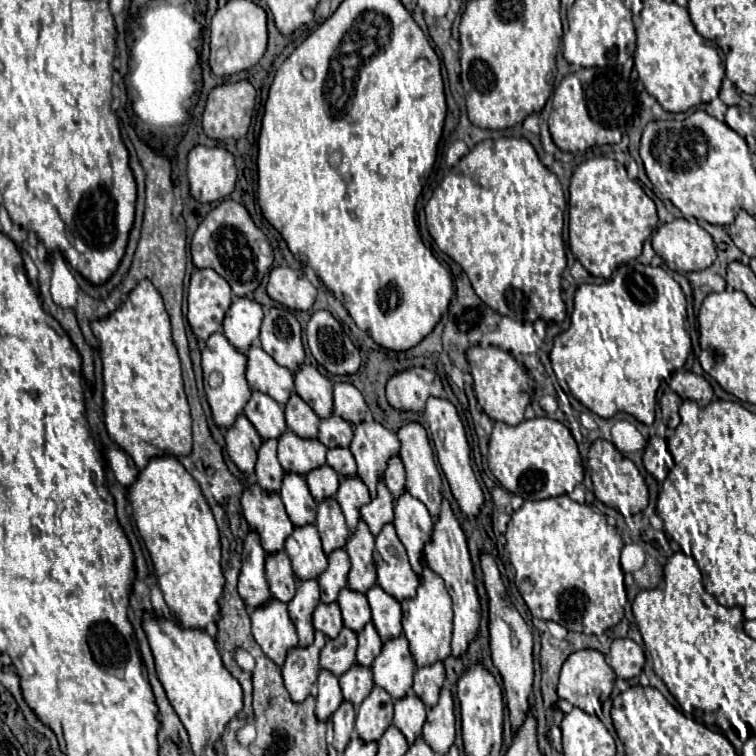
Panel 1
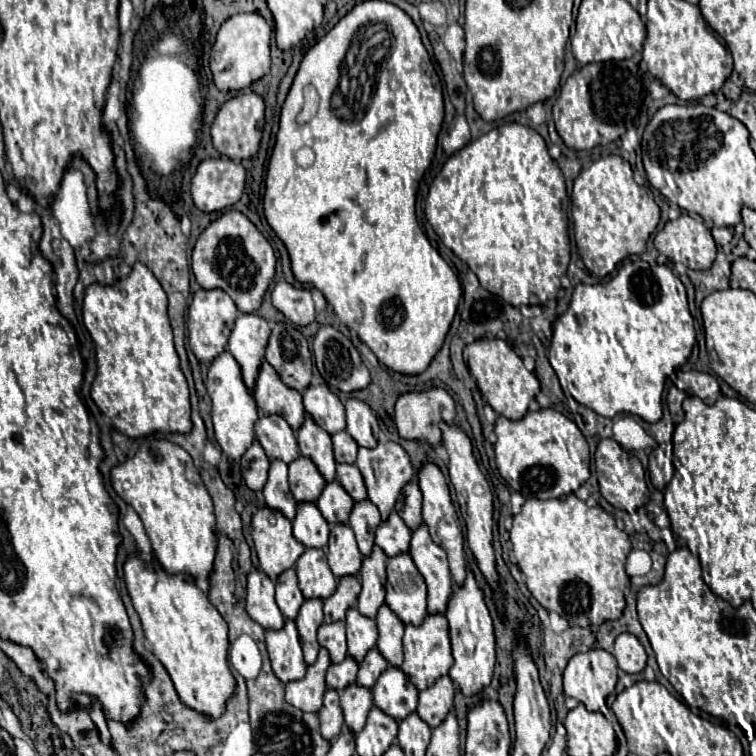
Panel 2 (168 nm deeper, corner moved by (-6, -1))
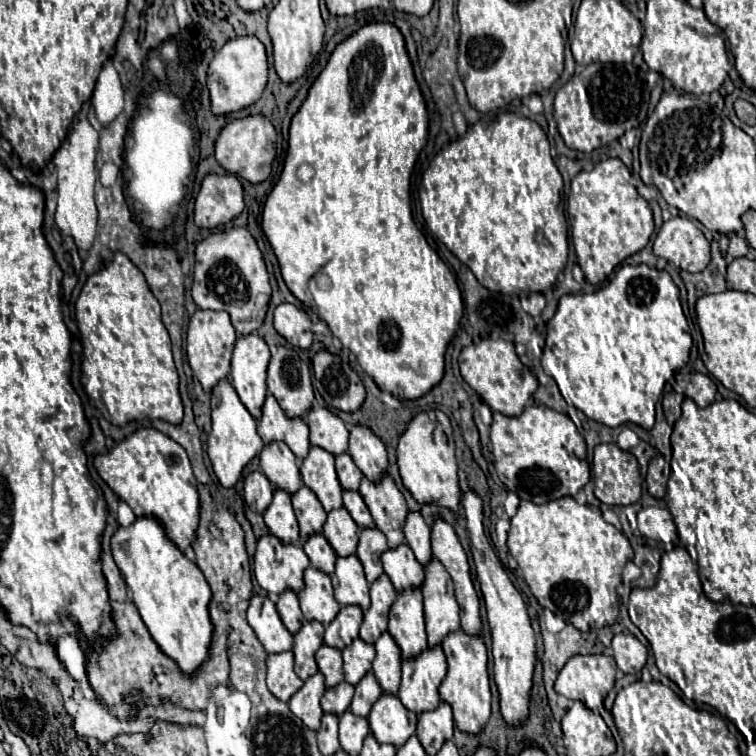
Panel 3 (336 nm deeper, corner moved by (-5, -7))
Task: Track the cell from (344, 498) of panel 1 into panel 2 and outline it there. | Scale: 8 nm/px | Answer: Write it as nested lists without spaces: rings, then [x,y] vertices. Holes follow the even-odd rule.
[[[360,501],[354,505],[354,509],[350,513],[350,527],[356,533],[358,549],[364,557],[368,557],[372,553],[374,529],[378,529],[380,523],[382,523],[380,513],[378,513],[378,509],[374,509],[374,505],[370,501]]]

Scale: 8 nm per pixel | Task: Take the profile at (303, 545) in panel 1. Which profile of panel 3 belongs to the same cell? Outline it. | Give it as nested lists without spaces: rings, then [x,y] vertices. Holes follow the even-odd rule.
[[[307,567],[303,581],[305,581],[305,587],[297,595],[299,595],[299,603],[305,619],[329,625],[337,615],[337,611],[341,609],[341,605],[333,597],[329,575],[315,567]]]

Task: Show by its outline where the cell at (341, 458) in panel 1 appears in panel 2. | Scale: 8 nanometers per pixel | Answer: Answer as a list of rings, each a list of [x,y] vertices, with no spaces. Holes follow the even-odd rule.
[[[340,463],[338,467],[338,473],[336,473],[336,479],[338,483],[344,487],[344,491],[358,503],[358,501],[364,501],[366,499],[366,485],[364,485],[364,479],[362,479],[362,473],[356,465],[346,465],[346,463]]]

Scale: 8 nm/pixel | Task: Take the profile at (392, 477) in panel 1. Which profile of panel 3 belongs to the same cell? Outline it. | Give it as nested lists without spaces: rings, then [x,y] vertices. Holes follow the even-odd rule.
[[[409,511],[403,531],[405,531],[407,545],[413,549],[417,561],[419,561],[421,565],[429,563],[429,559],[433,557],[433,553],[431,553],[431,541],[429,541],[431,529],[429,529],[429,525],[425,523],[425,519],[421,517],[419,511]]]

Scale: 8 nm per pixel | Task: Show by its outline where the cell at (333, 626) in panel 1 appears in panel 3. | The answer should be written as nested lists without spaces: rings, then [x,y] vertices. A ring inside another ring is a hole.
[[[323,643],[317,649],[315,659],[317,659],[319,671],[325,675],[325,683],[329,687],[343,681],[343,659],[341,659],[341,651],[337,647],[329,647]]]

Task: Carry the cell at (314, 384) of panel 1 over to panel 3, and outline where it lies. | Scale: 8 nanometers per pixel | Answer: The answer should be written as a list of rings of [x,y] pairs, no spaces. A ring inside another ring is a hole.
[[[311,407],[307,413],[307,425],[311,445],[323,447],[333,455],[347,451],[349,441],[347,425],[327,407]]]

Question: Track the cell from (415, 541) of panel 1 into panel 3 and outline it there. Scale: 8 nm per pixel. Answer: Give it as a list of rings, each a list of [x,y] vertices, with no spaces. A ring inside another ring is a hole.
[[[431,559],[425,567],[425,579],[421,585],[425,603],[425,625],[429,635],[429,647],[441,643],[449,631],[459,629],[459,605],[453,595],[453,581],[445,567]]]

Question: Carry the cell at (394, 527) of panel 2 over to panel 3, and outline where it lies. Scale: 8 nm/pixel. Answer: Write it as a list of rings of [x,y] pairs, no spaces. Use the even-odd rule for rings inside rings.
[[[407,543],[387,549],[381,555],[381,561],[397,591],[401,591],[401,587],[421,587],[421,563],[415,559]]]

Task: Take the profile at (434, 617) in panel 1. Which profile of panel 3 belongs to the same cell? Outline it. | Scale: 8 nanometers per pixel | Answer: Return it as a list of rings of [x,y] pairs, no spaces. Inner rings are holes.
[[[441,645],[427,647],[419,655],[403,661],[403,677],[397,697],[413,711],[431,711],[441,701],[439,685],[447,675],[447,661]]]

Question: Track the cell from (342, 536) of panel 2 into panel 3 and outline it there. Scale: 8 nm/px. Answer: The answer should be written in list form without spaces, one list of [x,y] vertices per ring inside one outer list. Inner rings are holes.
[[[357,555],[337,557],[331,581],[335,589],[335,599],[341,605],[359,605],[361,609],[369,607],[369,583]]]

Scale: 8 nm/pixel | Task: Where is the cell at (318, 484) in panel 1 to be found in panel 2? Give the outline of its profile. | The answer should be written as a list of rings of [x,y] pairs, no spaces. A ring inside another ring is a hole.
[[[332,481],[324,487],[316,505],[330,525],[334,525],[334,521],[342,521],[342,525],[346,525],[354,501],[350,501],[350,495],[342,489],[342,485],[338,485],[338,481]]]

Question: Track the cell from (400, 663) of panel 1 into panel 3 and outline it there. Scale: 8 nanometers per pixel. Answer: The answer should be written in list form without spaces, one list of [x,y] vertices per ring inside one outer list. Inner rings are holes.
[[[383,693],[369,713],[369,729],[379,743],[391,743],[401,747],[411,735],[415,735],[417,715],[409,711],[397,695]]]

